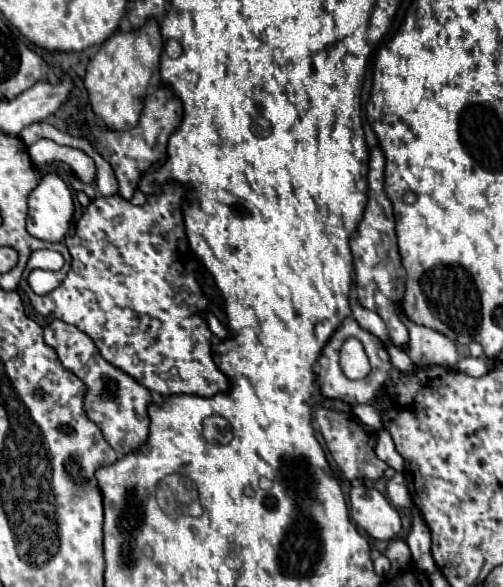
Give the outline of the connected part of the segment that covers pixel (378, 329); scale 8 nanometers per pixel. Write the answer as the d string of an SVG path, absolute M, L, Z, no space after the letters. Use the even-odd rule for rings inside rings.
M355 306L353 308L353 318L365 328L365 330L369 330L371 334L375 334L385 346L389 346L389 342L387 342L387 328L385 328L385 322L377 316L377 314L373 314L371 310L365 310L363 306Z

